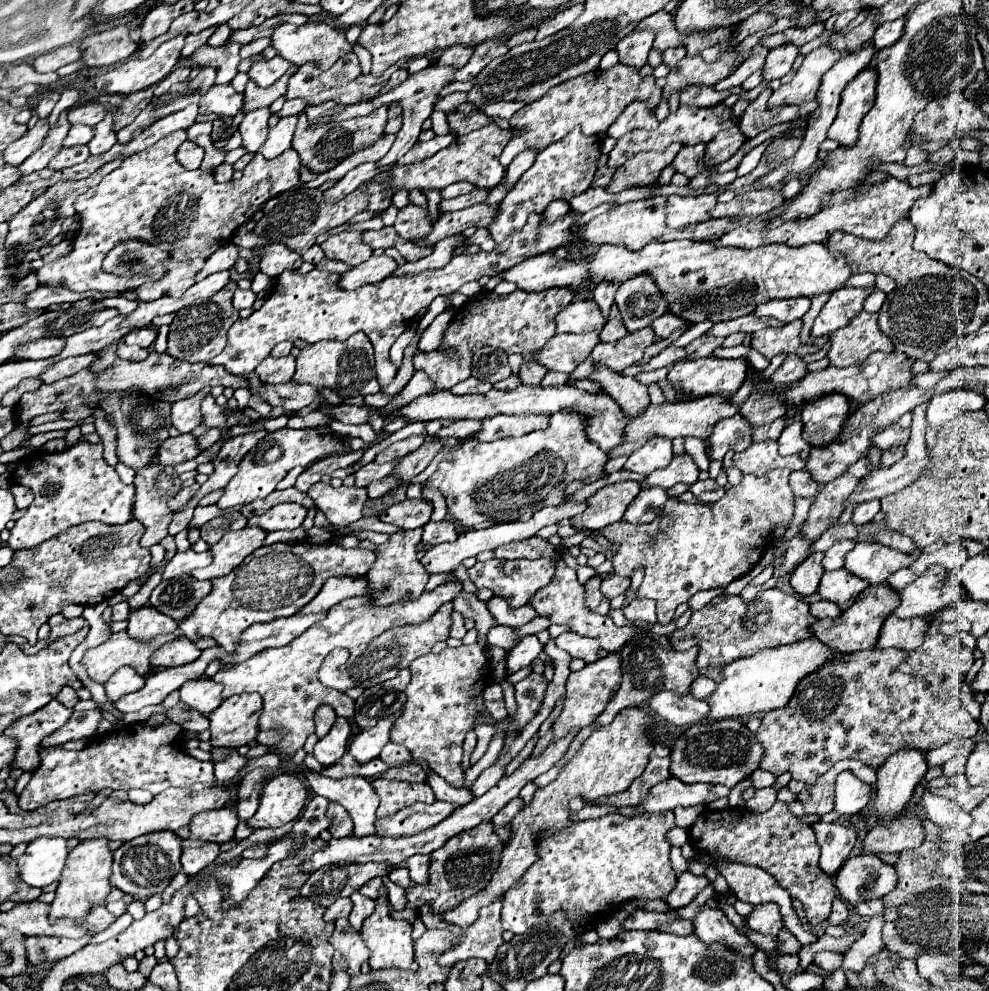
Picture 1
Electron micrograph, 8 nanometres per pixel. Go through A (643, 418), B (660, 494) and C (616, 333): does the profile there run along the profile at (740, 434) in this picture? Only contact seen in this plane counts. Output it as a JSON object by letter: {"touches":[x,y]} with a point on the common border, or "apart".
{"A":{"touches":[718,421]},"B":"apart","C":"apart"}

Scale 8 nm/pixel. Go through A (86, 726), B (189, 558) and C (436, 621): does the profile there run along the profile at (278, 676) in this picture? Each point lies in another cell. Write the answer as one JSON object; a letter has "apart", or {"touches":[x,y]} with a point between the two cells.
{"A":"apart","B":"apart","C":{"touches":[400,625]}}

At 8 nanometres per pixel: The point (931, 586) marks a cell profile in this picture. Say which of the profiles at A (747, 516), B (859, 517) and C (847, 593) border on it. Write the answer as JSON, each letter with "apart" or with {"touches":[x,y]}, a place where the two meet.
{"A":"apart","B":"apart","C":"apart"}

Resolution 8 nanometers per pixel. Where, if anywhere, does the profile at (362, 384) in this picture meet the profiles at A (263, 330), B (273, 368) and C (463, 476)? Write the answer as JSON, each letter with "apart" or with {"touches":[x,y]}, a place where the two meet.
{"A":{"touches":[371,347]},"B":{"touches":[294,369]},"C":"apart"}

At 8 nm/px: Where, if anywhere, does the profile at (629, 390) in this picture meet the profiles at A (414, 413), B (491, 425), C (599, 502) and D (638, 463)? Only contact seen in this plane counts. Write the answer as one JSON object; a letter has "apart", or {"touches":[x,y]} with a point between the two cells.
{"A":{"touches":[615,401]},"B":"apart","C":"apart","D":"apart"}

